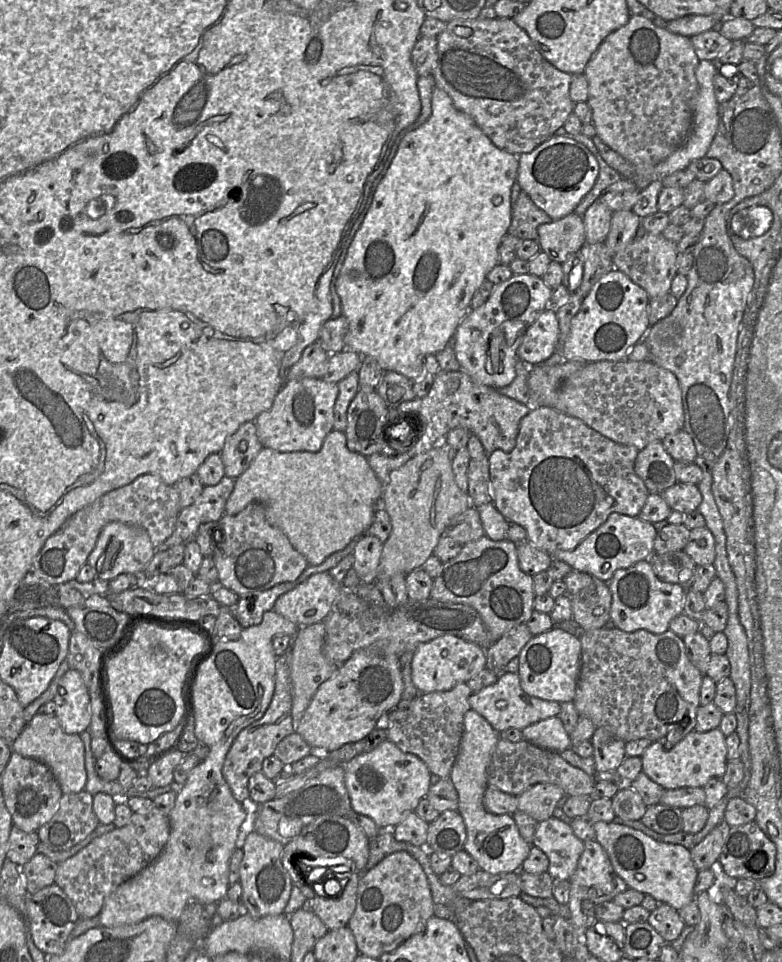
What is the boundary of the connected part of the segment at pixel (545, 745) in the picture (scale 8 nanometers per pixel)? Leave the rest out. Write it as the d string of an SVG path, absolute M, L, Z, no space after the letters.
M558 716L529 725L521 731L524 740L549 751L562 753L572 745L570 736Z

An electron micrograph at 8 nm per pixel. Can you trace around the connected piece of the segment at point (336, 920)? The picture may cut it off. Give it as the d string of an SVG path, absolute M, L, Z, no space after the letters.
M353 873L343 891L336 897L314 895L308 900L310 909L322 920L328 930L348 925L357 900L357 890L362 873Z

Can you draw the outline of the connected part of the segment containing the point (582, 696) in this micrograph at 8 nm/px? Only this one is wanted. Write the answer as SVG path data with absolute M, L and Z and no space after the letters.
M609 624L584 631L580 643L580 673L573 700L580 716L589 718L596 728L609 729L626 743L649 739L663 741L666 748L672 748L694 730L704 674L687 657L681 637L671 630L661 634L647 630L624 632Z

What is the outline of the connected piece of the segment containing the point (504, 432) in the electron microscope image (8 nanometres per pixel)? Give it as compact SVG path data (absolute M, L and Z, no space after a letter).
M440 370L434 377L429 392L422 398L404 401L397 406L397 411L404 416L412 430L415 430L411 416L417 415L421 422L423 437L419 443L405 455L400 451L401 445L393 445L393 454L373 453L366 460L378 480L384 486L389 480L391 471L401 467L415 455L426 452L437 446L446 445L446 435L454 428L462 427L475 435L488 455L495 450L510 452L516 445L521 419L530 408L509 397L503 396L495 388L475 382L467 373L459 371Z

